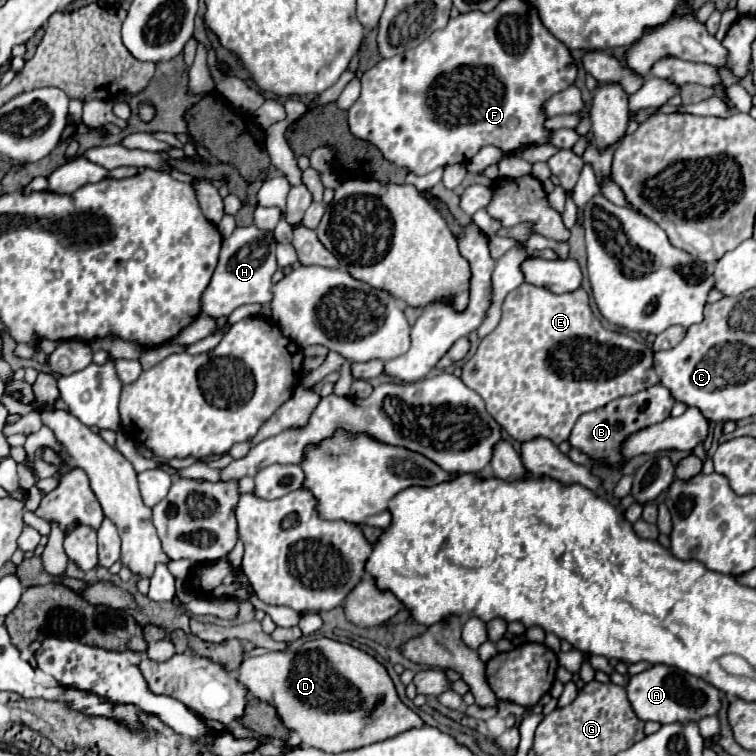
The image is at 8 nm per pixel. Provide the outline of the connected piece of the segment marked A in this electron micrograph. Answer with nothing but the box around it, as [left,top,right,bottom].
[626,664,720,724]

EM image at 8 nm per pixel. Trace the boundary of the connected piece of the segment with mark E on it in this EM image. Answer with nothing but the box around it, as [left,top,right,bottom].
[462,282,658,446]

